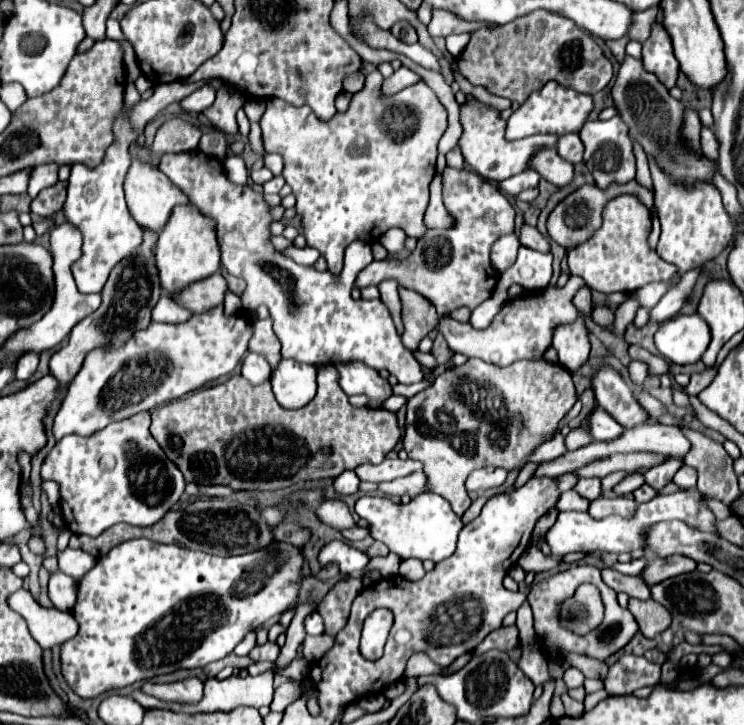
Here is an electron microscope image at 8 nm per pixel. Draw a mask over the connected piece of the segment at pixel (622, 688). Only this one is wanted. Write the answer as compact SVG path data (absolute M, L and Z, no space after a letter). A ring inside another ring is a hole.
M622 654L604 678L604 690L608 694L628 696L644 686L656 686L660 682L660 664L648 662L644 656Z

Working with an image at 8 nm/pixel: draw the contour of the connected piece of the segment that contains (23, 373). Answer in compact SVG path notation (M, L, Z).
M26 352L24 356L20 356L18 360L18 368L16 368L16 378L18 380L28 380L38 366L38 354L36 352Z

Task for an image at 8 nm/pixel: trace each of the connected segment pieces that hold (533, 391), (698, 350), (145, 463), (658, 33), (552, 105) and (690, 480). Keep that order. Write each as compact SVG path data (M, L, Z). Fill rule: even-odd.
M468 358L462 366L452 366L436 378L436 382L408 398L406 404L406 426L404 426L404 450L412 460L424 464L424 474L428 476L430 490L446 498L456 514L464 514L472 500L466 492L466 478L486 466L500 466L504 470L522 468L528 462L528 456L544 442L556 436L560 420L570 412L576 402L576 390L572 376L566 368L552 362L530 362L520 360L506 368L488 364L478 358Z
M678 314L654 334L658 352L674 364L698 362L710 344L710 328L700 314Z
M140 412L132 418L112 422L104 430L94 432L92 436L78 436L70 434L64 436L56 446L48 452L42 462L40 476L42 480L52 480L60 486L60 510L64 518L64 526L72 534L86 534L86 536L100 536L106 528L114 524L132 524L132 526L152 526L156 524L182 496L184 492L184 476L168 460L164 450L152 438L150 430L150 412Z
M658 22L652 24L650 38L642 46L642 62L648 72L656 74L660 82L666 84L666 88L676 86L678 72L680 72L678 60L674 58L668 32Z
M548 82L542 90L528 96L528 100L506 120L506 140L518 140L534 134L570 134L580 132L588 114L592 112L592 96L578 94L570 88L562 88L558 84Z
M682 466L678 472L676 472L676 476L674 476L674 482L678 484L678 486L682 486L682 488L686 488L686 490L690 490L690 488L696 488L696 468L692 468L692 466Z

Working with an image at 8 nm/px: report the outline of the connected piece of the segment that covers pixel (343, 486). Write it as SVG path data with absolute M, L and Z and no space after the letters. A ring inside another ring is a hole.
M342 472L336 480L334 480L334 490L341 495L356 494L360 488L360 479L356 476L356 472Z

